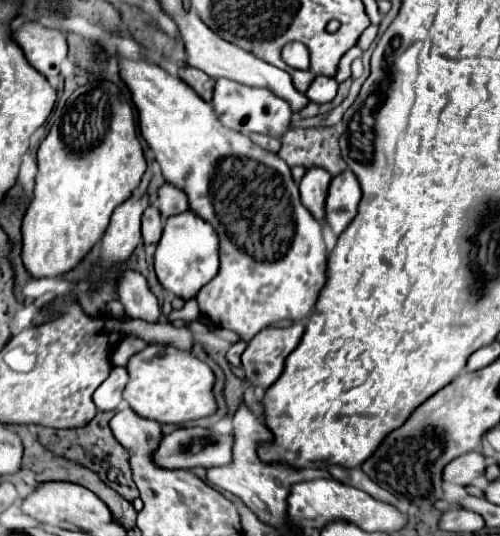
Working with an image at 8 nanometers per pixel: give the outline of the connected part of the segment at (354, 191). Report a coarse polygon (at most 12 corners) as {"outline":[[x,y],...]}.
{"outline":[[350,169],[332,179],[326,225],[340,235],[358,213],[360,183]]}

